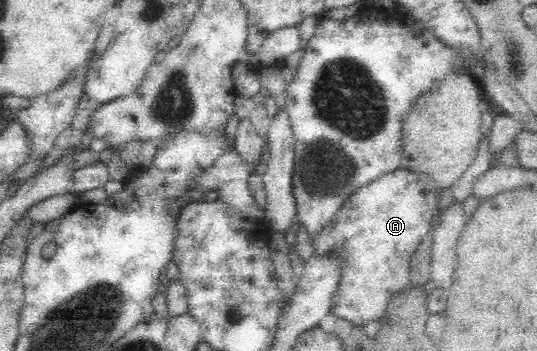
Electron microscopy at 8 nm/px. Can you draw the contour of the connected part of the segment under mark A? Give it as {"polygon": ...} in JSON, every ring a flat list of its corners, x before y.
{"polygon":[[397,167,349,191,333,219,310,235,313,257,329,256,339,264,340,279,331,297,331,315,360,328,385,315,390,299,407,288,410,259,431,229,438,192,427,173]]}

